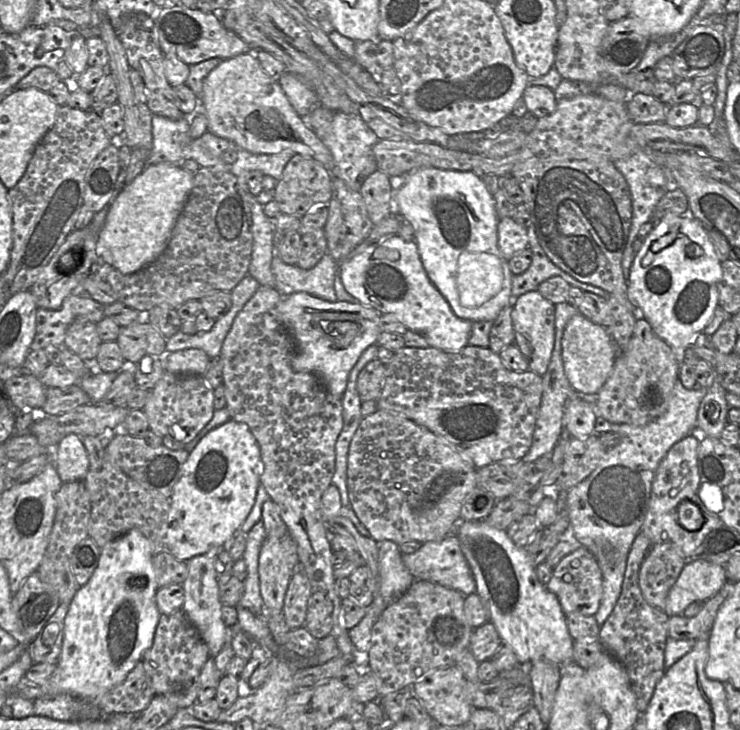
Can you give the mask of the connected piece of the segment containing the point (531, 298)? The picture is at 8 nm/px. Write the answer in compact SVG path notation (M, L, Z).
M529 291L512 302L514 344L528 362L528 370L543 376L548 368L555 343L555 304L544 298L539 291Z

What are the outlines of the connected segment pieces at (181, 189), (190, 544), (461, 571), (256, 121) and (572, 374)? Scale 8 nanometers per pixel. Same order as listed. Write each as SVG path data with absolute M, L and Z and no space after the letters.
M161 162L147 165L109 204L107 217L96 244L98 258L123 274L134 273L154 263L169 245L173 228L192 190L193 181L194 174L185 171L178 164Z
M229 419L202 437L182 465L169 498L166 551L178 560L188 561L214 546L227 545L240 529L255 502L262 468L259 444L247 424Z
M449 534L441 540L422 543L419 550L411 554L402 554L402 561L416 580L427 580L454 589L464 596L476 592L476 583L463 555L459 539Z
M253 52L238 54L221 62L210 71L203 82L200 107L208 120L208 131L227 139L253 154L277 154L291 150L295 154L307 156L320 162L329 172L334 168L334 160L329 149L301 118L282 90L278 81L270 78L261 68Z
M581 313L566 324L562 336L562 360L567 379L578 394L596 395L608 379L618 356L618 348L605 328Z

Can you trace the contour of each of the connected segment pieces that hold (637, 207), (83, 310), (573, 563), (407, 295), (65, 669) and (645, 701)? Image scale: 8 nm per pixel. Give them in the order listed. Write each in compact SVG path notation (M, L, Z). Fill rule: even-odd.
M639 151L628 159L614 162L616 169L624 176L631 193L632 223L628 236L627 245L622 259L622 271L628 282L630 269L638 253L633 250L640 227L652 221L653 211L661 198L668 192L668 181L662 167L653 162L644 151Z
M83 294L68 296L55 310L38 308L31 350L45 349L49 344L61 348L67 328L76 318L97 323L105 317L104 308L105 305Z
M584 546L575 548L554 567L552 577L545 586L557 596L565 615L576 613L594 616L603 595L602 571L597 558Z
M398 235L389 236L380 243L363 241L339 263L338 275L346 291L360 304L380 314L393 314L407 329L421 334L429 347L458 351L468 345L473 322L457 317L430 281L415 241L405 241ZM378 247L398 251L399 258L390 260L375 257Z
M134 528L101 548L98 565L89 581L80 587L69 604L64 620L62 650L49 680L40 686L42 697L71 695L95 698L121 684L153 644L161 613L156 604L158 584L149 540Z
M643 533L636 535L627 556L620 596L599 632L599 642L604 650L624 667L640 713L647 709L657 683L666 671L664 651L669 616L646 602L638 584L641 563L651 546Z

